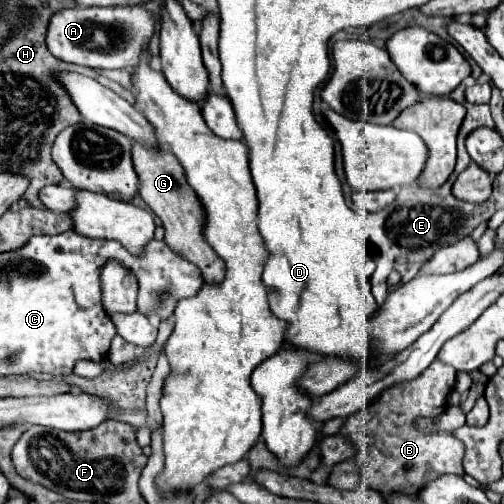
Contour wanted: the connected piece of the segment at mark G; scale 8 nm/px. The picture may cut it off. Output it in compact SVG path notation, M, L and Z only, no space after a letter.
M133 142L133 164L141 180L139 194L145 200L145 204L161 218L165 228L165 242L169 244L169 248L173 248L177 256L195 264L203 274L203 282L221 282L225 270L223 260L213 252L213 248L203 236L205 208L201 200L197 200L197 194L189 188L179 160L169 150L147 150L141 144Z

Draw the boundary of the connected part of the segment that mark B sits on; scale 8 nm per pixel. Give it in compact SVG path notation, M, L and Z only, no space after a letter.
M433 360L421 376L393 384L387 388L367 410L349 416L339 434L349 436L347 440L357 448L357 460L363 470L363 484L371 490L377 490L383 496L407 494L417 500L421 486L439 478L441 474L463 476L463 454L465 446L461 440L453 436L453 432L429 432L423 434L415 428L415 420L419 418L435 418L447 408L447 396L455 388L455 368L443 364L441 360Z

